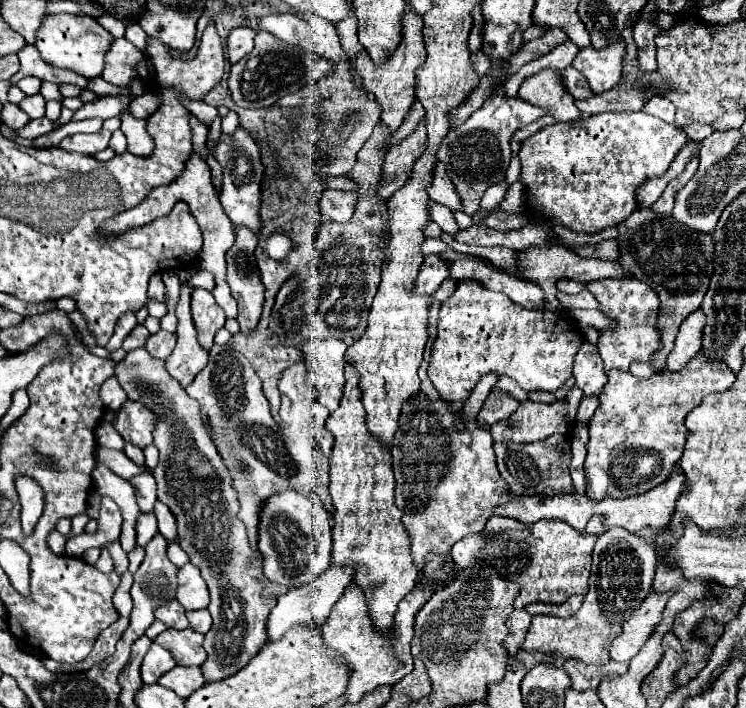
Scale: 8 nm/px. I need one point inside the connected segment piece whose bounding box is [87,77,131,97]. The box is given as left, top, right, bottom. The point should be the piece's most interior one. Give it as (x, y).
(101, 87)

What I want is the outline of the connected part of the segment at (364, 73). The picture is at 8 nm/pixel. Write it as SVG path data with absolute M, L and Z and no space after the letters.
M407 5L405 11L403 11L403 17L401 17L401 23L403 23L403 39L401 39L401 43L397 45L397 49L393 51L393 55L385 63L375 65L365 49L359 51L357 57L355 57L355 69L359 71L359 75L363 79L363 89L367 93L375 95L377 103L383 109L381 119L385 121L385 125L391 131L399 129L399 125L403 123L405 115L409 113L409 109L411 109L411 105L415 101L415 85L417 85L415 69L425 61L425 45L423 45L423 33L421 33L423 19Z

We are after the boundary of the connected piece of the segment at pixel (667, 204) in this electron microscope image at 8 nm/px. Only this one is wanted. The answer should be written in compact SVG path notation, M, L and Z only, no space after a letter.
M695 157L695 159L691 159L689 163L687 163L687 167L685 167L685 171L677 177L677 179L673 179L673 181L669 181L669 185L667 185L667 189L663 191L663 195L651 205L651 209L655 211L655 213L659 213L659 215L669 215L671 213L671 209L673 209L673 203L675 203L675 195L677 195L677 191L693 177L693 173L697 171L697 163L699 163L699 159Z

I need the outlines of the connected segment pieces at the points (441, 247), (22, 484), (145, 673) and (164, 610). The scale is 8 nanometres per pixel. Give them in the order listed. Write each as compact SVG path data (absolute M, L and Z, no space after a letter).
M427 237L423 243L421 243L423 247L423 253L425 255L429 255L429 253L439 253L439 251L445 251L449 245L447 243L443 243L441 239L431 239L431 237Z
M25 475L15 479L15 489L17 489L19 501L21 501L23 533L29 535L41 515L39 511L43 509L43 489L31 477L25 477Z
M153 643L141 665L141 679L143 683L155 683L165 671L171 671L175 665L177 663L171 657L171 653Z
M173 599L171 603L159 607L155 611L155 617L159 621L163 621L171 629L187 629L189 627L189 621L187 621L187 615L185 615L185 607L177 599Z

